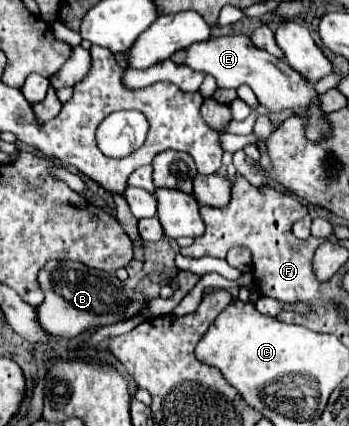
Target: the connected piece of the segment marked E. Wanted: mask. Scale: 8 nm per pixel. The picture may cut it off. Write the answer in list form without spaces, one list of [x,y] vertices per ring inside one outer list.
[[[230,35],[230,37],[218,37],[218,39],[196,43],[184,51],[176,51],[172,61],[214,75],[220,89],[238,89],[240,85],[250,85],[258,101],[266,105],[272,113],[282,109],[300,109],[300,115],[308,117],[306,135],[310,141],[322,139],[322,135],[328,131],[324,113],[318,107],[318,95],[314,91],[314,85],[308,83],[302,75],[298,75],[292,67],[288,67],[288,63],[282,63],[282,59],[276,59],[270,53],[256,49],[250,37],[246,35]]]

